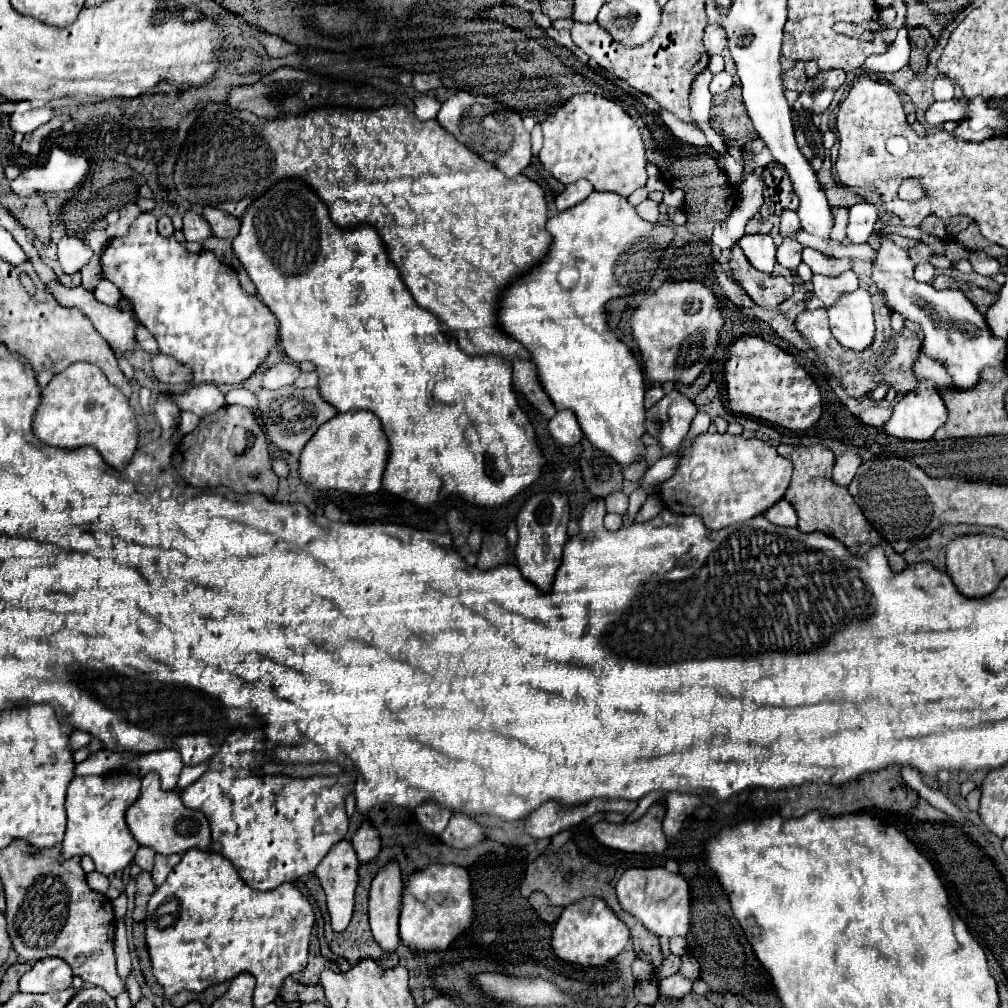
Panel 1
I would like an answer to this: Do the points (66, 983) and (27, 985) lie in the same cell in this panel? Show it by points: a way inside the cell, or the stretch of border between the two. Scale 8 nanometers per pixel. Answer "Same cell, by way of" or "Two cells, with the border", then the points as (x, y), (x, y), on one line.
Same cell, by way of (46, 983)

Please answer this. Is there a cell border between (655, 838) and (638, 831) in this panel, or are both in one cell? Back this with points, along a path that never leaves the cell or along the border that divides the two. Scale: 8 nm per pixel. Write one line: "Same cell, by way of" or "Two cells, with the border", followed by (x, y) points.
Same cell, by way of (647, 833)

